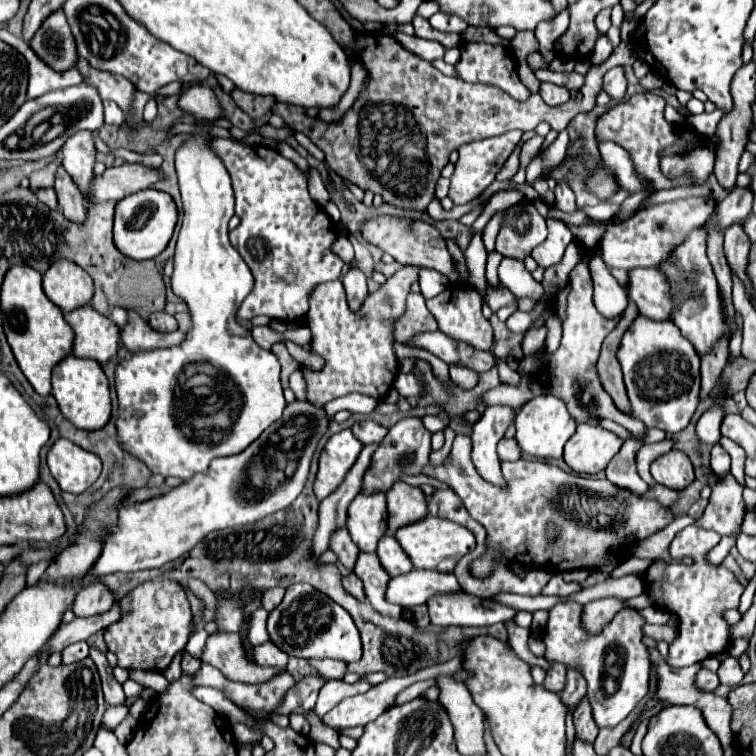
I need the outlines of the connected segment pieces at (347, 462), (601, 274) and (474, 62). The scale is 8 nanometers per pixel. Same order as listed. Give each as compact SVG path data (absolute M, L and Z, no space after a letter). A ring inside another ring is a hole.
M341 430L325 442L319 454L319 470L315 480L317 500L323 500L335 492L349 468L355 464L361 448L363 444L353 436L351 430Z
M597 254L589 262L589 272L593 278L593 288L595 288L593 302L597 310L607 318L613 318L619 312L623 312L627 308L627 292L613 278L609 268L603 264L603 260L599 260Z
M461 42L461 60L455 64L457 76L470 83L493 84L523 102L531 92L521 84L511 52L501 44Z

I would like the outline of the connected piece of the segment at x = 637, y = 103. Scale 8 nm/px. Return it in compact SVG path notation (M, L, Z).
M639 92L639 94L633 94L625 102L613 104L603 116L599 116L597 118L597 130L595 130L595 136L599 140L613 140L629 152L629 156L637 168L637 176L647 180L649 186L653 186L653 190L685 186L689 180L687 176L681 176L677 180L669 180L659 172L659 160L661 160L659 150L671 146L681 136L677 126L671 126L663 118L663 108L665 108L665 98L661 98L653 92Z

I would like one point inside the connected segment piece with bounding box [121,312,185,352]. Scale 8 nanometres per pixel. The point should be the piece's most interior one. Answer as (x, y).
(138, 336)

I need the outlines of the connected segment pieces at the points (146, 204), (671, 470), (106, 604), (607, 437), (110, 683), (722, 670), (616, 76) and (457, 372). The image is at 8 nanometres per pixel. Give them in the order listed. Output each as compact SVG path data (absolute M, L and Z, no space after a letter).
M155 188L135 192L125 196L115 206L115 222L113 222L113 240L119 252L133 260L149 260L161 254L167 242L173 236L173 228L177 224L177 206L167 192L159 192Z
M671 450L659 456L651 464L651 476L671 490L683 490L695 480L693 464L681 450Z
M91 584L77 594L75 604L73 604L71 610L77 618L87 618L87 616L107 612L113 604L115 604L115 598L113 598L113 594L107 586Z
M577 424L577 432L565 444L565 462L577 474L597 474L619 452L623 440L593 424Z
M91 648L91 654L89 654L99 670L99 676L101 676L101 682L103 682L103 696L105 696L105 702L109 706L117 706L117 704L123 704L125 702L125 694L123 694L123 688L121 684L113 678L111 674L111 666L107 664L105 660L105 654L101 654L99 650Z
M729 656L727 660L721 662L717 674L719 674L721 684L727 684L727 686L739 686L743 680L743 670L741 670L737 658L733 658L733 656Z
M615 66L611 68L605 78L603 78L603 90L613 98L613 100L621 100L625 96L627 90L627 78L623 74L623 66Z
M451 364L449 366L449 376L453 380L455 386L459 386L461 390L471 390L477 384L479 374L473 368L465 368L461 364Z

